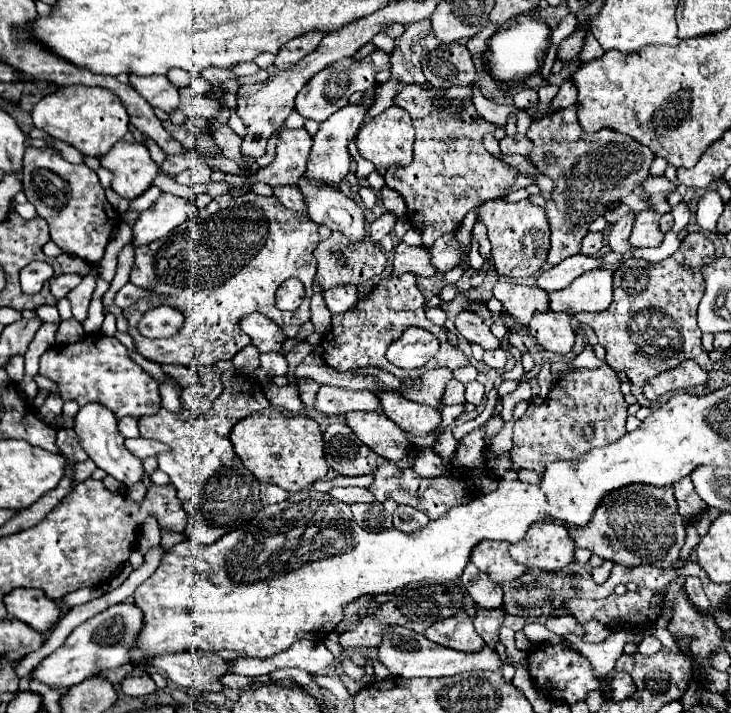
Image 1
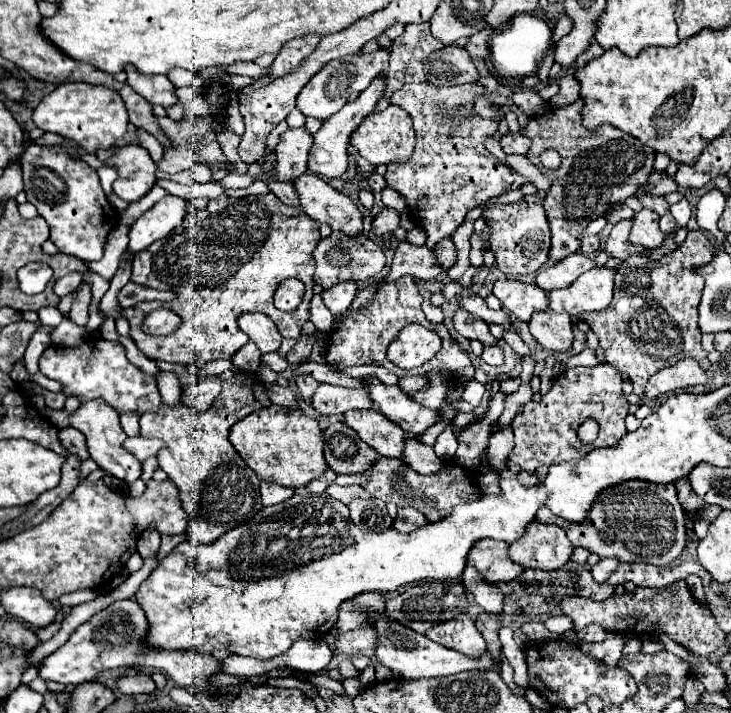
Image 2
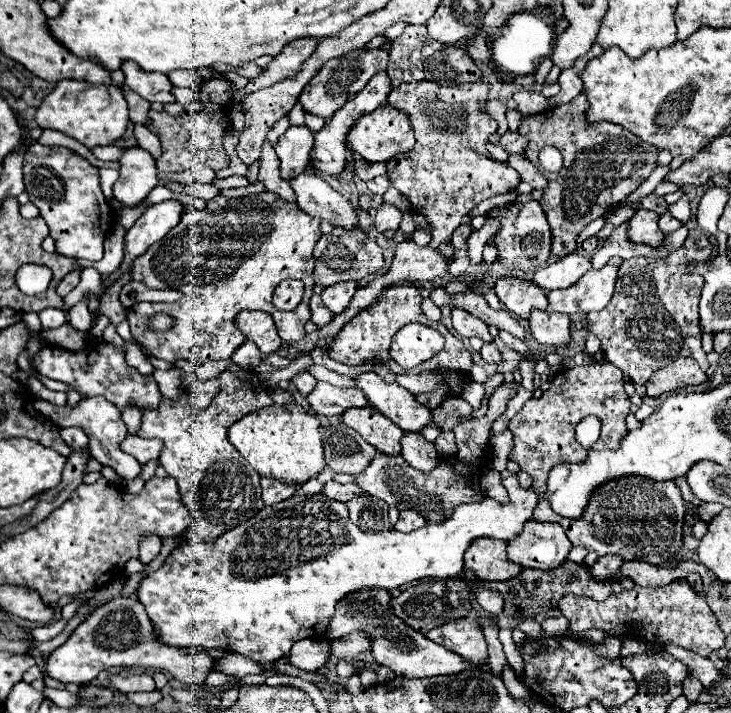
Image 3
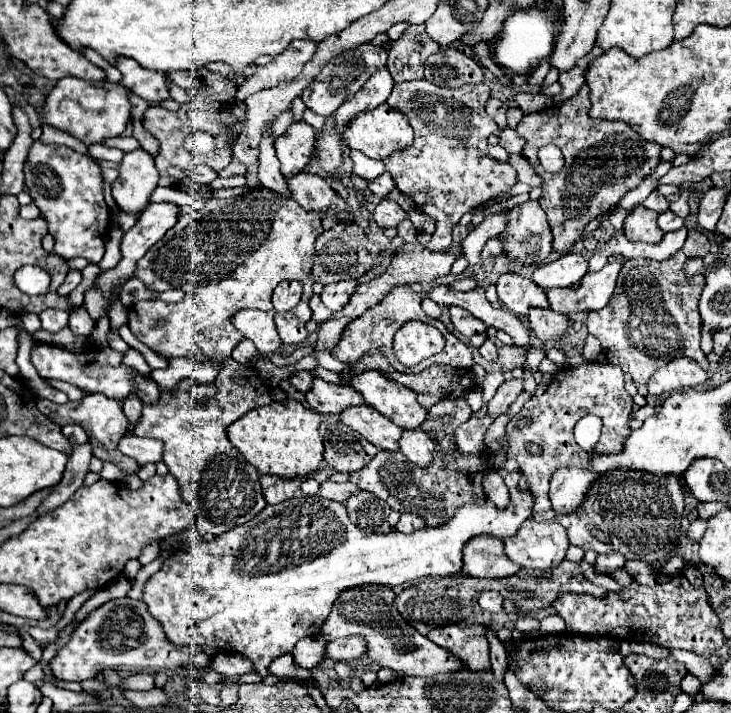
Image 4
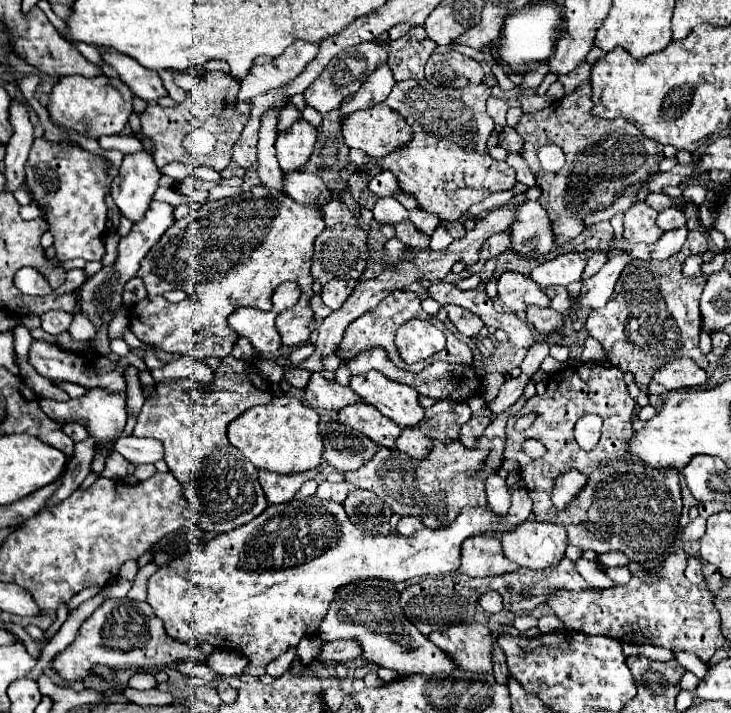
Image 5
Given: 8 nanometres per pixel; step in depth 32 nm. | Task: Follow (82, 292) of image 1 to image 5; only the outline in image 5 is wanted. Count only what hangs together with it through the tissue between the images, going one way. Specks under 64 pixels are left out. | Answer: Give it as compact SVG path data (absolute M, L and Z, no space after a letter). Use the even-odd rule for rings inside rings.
M74 314L74 322L70 326L70 338L74 342L92 342L96 338L96 330L90 326L90 322L86 322L86 318L82 318L82 314Z

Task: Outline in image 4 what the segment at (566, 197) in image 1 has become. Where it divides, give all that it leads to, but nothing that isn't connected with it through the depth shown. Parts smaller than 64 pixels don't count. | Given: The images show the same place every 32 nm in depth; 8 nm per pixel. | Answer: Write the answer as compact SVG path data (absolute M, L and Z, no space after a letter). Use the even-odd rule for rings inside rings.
M584 84L576 96L564 100L562 104L534 114L524 114L516 128L518 134L526 138L522 156L544 180L540 206L550 220L554 250L558 252L572 248L574 240L580 238L586 224L594 216L610 210L628 190L646 180L660 164L662 146L646 142L634 128L630 128L630 124L622 120L610 122L592 118L588 114L590 108L590 90ZM546 144L556 144L566 158L566 164L558 174L544 172L538 162L538 148Z

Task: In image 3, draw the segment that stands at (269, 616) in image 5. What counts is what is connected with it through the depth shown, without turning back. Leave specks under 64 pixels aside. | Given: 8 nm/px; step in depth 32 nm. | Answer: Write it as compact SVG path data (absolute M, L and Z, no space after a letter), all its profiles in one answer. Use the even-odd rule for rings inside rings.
M514 474L506 476L502 484L508 490L508 504L498 504L492 498L462 504L446 522L424 526L410 534L402 534L398 530L386 530L380 534L360 532L358 526L354 528L350 522L344 502L334 502L322 498L320 494L306 496L298 488L290 500L262 508L254 518L250 518L250 522L228 530L216 540L184 544L172 550L172 554L164 560L164 566L142 580L138 592L140 602L156 622L162 642L180 648L188 646L204 650L226 650L228 646L228 650L248 656L260 666L266 666L286 656L294 642L302 638L324 636L324 630L334 614L334 604L342 596L364 588L392 590L418 578L456 578L464 568L464 550L474 538L516 538L524 522L532 518L538 494L534 494L530 488L520 488Z

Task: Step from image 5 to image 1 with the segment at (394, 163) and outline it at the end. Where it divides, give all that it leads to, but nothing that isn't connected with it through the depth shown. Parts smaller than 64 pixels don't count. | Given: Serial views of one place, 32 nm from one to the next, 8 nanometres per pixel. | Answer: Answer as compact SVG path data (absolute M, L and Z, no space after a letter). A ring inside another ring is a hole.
M406 84L394 96L394 104L412 116L416 144L414 160L404 168L388 168L384 178L388 188L404 196L408 208L406 218L422 232L424 246L432 246L440 236L452 234L474 206L532 184L530 176L494 158L482 146L482 138L493 133L496 124L482 118L466 122L458 116L462 104L468 100L472 100L472 86L452 86L442 90L442 94L434 94L424 84ZM440 100L448 104L440 106Z

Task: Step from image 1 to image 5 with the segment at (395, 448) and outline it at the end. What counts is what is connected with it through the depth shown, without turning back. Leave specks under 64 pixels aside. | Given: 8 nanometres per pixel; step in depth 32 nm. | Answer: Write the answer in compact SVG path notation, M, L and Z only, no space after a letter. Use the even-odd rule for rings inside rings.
M354 402L352 406L344 406L338 412L338 422L346 424L354 430L360 430L362 434L368 434L378 446L394 448L394 440L400 434L400 426L380 414L378 408L366 404L366 402Z

